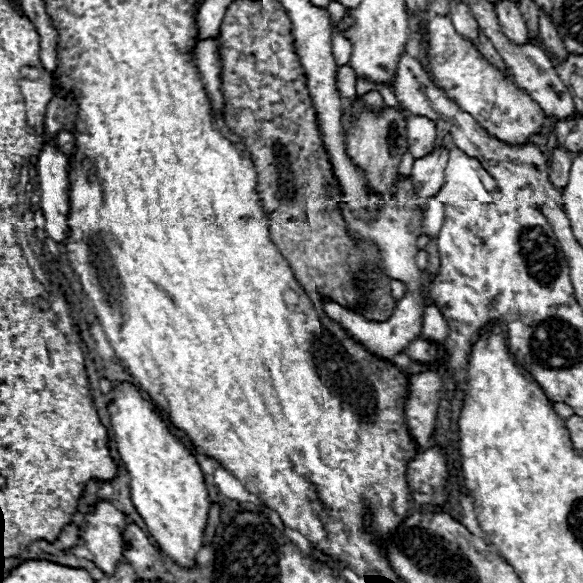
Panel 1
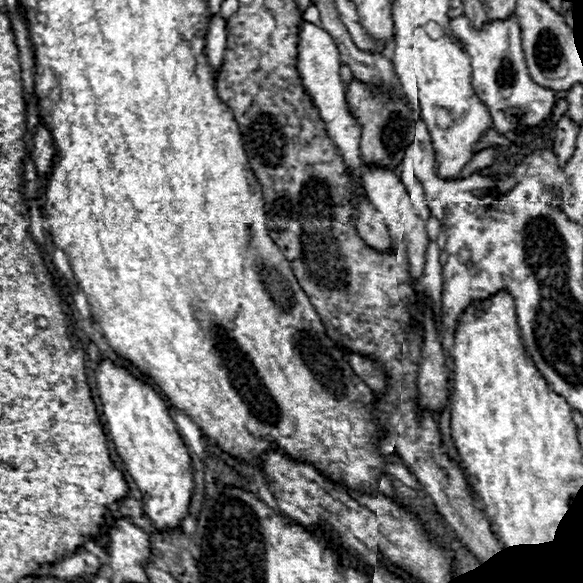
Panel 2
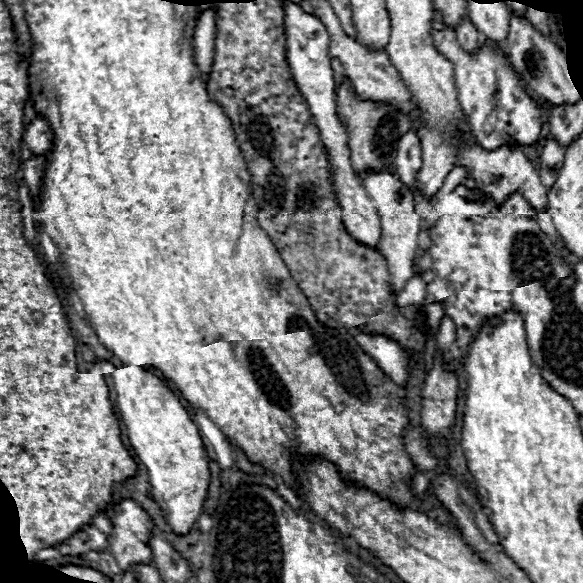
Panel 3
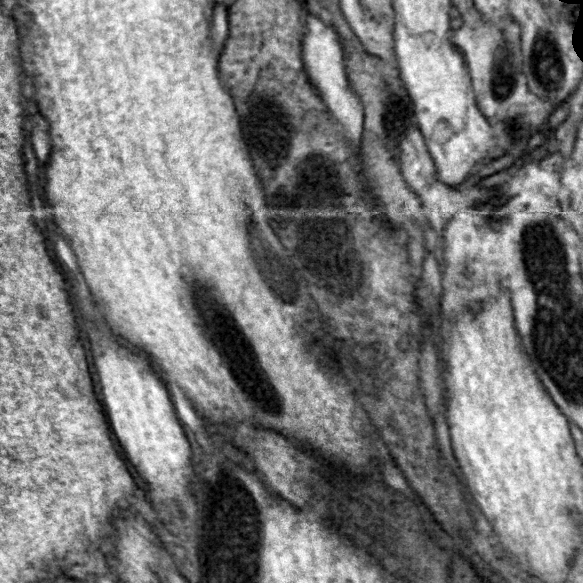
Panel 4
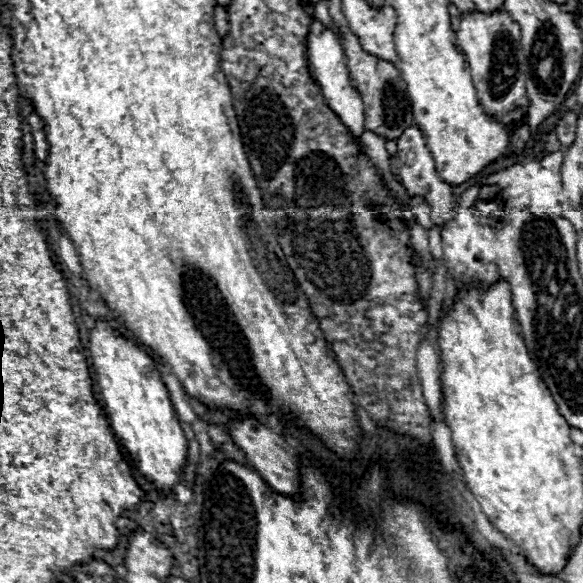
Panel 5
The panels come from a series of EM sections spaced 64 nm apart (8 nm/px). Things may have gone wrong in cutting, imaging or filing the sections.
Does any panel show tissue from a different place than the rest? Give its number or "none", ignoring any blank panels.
none

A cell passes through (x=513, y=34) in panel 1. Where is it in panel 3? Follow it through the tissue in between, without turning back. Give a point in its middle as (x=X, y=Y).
(x=487, y=11)

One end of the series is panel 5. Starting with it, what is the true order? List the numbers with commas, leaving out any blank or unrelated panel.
5, 4, 2, 3, 1

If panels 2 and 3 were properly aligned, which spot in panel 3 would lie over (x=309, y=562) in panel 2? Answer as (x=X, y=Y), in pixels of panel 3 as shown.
(x=322, y=549)

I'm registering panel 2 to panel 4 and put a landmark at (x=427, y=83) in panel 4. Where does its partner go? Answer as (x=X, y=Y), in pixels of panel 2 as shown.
(x=429, y=72)

